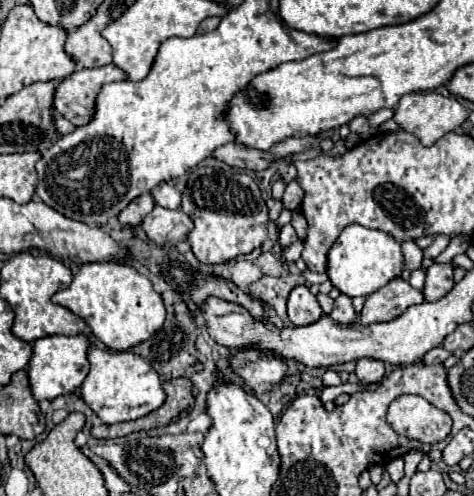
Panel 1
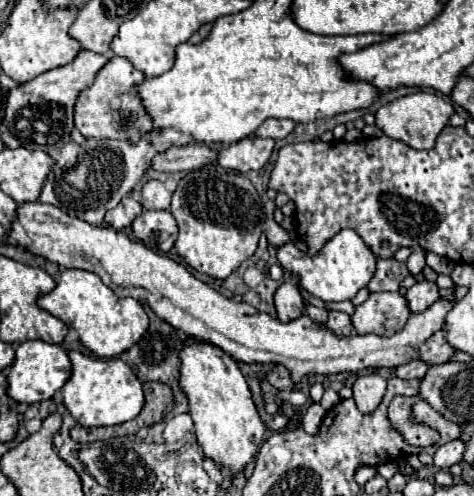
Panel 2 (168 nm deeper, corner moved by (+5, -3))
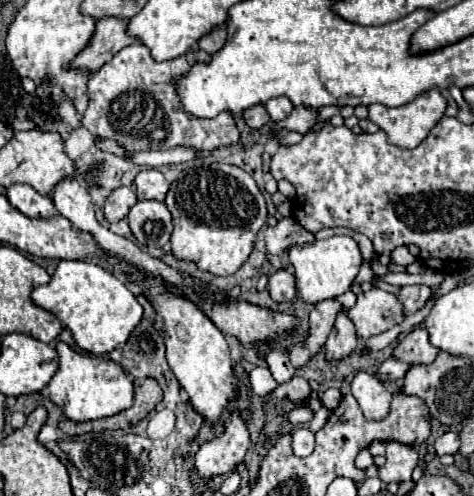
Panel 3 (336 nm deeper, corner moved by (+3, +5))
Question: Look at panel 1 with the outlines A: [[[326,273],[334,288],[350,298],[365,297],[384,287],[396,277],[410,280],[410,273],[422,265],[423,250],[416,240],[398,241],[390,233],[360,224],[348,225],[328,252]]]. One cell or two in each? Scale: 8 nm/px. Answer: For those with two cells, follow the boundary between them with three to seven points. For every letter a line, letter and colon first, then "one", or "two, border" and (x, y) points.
A: two, border (401, 242), (404, 260), (401, 276)

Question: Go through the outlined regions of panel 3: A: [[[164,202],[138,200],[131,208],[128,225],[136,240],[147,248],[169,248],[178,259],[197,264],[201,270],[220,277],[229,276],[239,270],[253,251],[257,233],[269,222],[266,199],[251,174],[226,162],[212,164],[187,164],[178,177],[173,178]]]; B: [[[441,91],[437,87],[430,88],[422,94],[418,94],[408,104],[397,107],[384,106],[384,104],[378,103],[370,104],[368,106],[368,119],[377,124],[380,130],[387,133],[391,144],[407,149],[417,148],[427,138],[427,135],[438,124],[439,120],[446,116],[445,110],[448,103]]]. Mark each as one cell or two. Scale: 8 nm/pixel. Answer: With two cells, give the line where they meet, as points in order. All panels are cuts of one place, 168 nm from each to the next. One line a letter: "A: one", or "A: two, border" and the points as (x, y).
A: two, border (164, 202), (171, 215), (173, 227), (169, 245)
B: one

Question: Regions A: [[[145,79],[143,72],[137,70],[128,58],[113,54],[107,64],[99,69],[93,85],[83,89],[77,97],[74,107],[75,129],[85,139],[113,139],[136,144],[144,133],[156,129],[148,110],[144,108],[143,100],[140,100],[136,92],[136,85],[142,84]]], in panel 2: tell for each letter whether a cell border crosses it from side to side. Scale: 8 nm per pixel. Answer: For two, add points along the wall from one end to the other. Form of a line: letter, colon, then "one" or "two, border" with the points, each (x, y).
A: one

